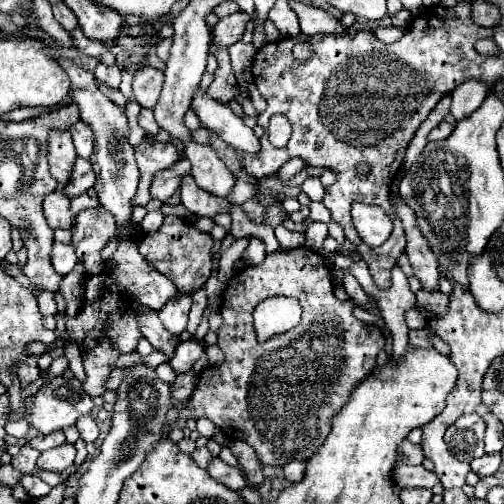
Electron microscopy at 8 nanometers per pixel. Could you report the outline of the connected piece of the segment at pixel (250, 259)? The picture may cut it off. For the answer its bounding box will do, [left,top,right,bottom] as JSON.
[243,237,265,265]

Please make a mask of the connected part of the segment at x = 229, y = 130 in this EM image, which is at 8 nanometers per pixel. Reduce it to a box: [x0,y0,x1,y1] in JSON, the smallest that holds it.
[191,89,259,153]

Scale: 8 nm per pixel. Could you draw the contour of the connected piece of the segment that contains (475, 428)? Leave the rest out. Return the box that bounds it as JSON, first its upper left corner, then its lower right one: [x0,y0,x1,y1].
[445,413,485,461]

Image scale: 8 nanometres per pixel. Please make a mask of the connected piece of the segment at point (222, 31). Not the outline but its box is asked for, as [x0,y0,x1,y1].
[213,11,251,47]

